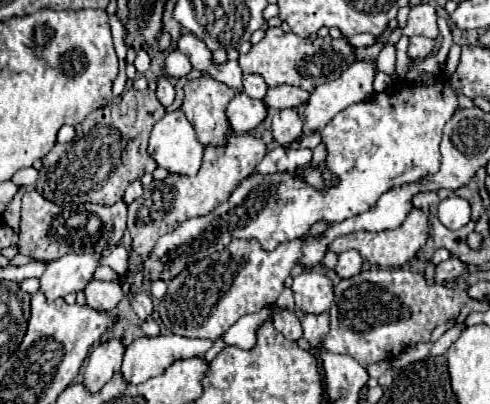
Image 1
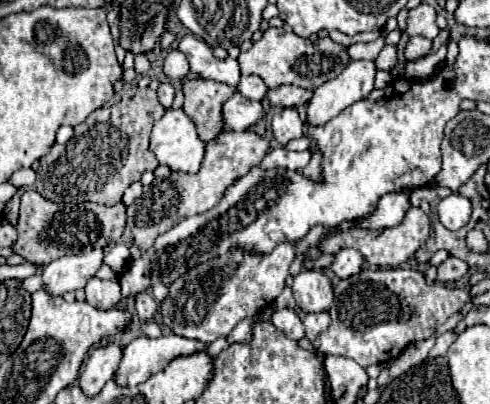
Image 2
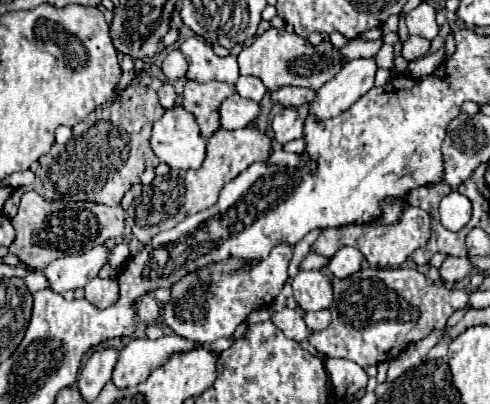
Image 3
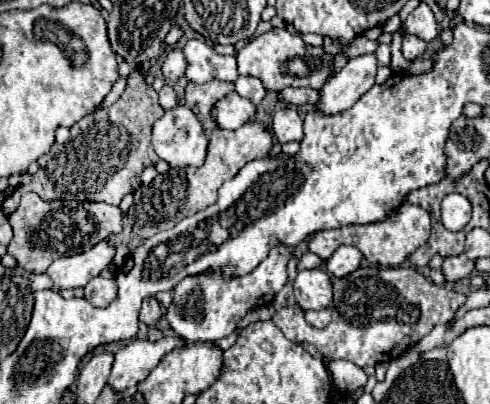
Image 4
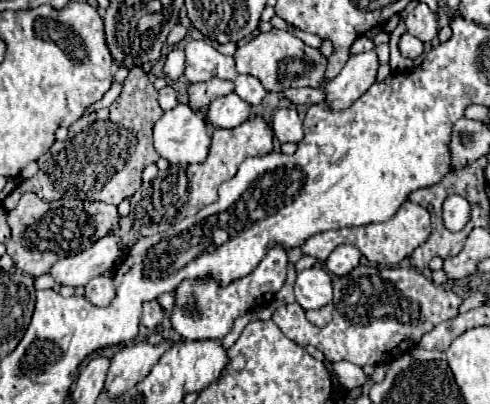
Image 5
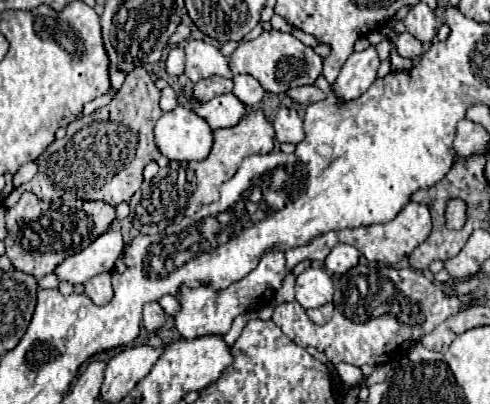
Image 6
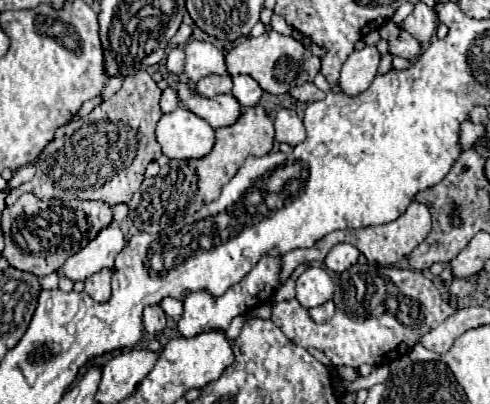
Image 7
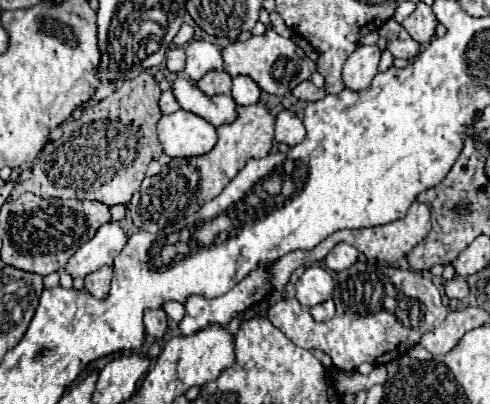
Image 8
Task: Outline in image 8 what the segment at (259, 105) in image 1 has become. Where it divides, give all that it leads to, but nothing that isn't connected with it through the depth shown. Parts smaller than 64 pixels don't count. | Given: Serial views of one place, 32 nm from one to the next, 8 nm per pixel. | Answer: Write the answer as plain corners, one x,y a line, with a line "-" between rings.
178,76
174,86
174,96
178,100
178,104
188,110
198,114
200,118
208,120
212,126
220,126
220,124
230,124
232,120
236,120
236,108
238,104
232,100
230,94
218,94
218,96
206,96
202,94
188,78

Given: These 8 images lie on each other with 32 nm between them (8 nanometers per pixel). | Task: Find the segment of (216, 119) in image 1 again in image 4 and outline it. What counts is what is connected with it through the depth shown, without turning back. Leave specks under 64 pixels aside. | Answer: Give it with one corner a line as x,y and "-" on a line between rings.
210,80
206,84
186,84
186,94
184,94
184,104
200,118
204,132
210,132
216,128
216,122
212,120
212,108
216,100
228,96
234,92
232,82
220,82
220,80

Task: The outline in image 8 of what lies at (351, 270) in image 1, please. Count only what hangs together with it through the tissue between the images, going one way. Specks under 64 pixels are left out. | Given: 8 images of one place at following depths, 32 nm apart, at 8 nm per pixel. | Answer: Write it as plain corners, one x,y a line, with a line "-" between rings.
336,244
332,248
332,252
328,252
328,256
324,258
324,264
328,270
334,272
342,272
346,268
350,268
358,258
358,250
352,244

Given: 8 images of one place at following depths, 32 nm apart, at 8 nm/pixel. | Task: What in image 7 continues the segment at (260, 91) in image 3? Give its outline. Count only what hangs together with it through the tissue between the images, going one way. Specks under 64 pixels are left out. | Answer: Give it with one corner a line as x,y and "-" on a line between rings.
236,76
232,94
236,96
236,100
242,106
248,108
248,106
256,106
260,102
260,96
264,94
264,90
260,88
260,84
252,76

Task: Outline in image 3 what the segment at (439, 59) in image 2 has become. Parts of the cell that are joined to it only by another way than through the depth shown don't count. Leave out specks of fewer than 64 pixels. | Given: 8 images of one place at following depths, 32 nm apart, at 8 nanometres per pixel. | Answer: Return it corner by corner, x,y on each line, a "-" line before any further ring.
442,47
431,55
426,55
423,58
418,58
409,62
404,74
413,78
421,78
433,73
443,60
445,53
446,50

